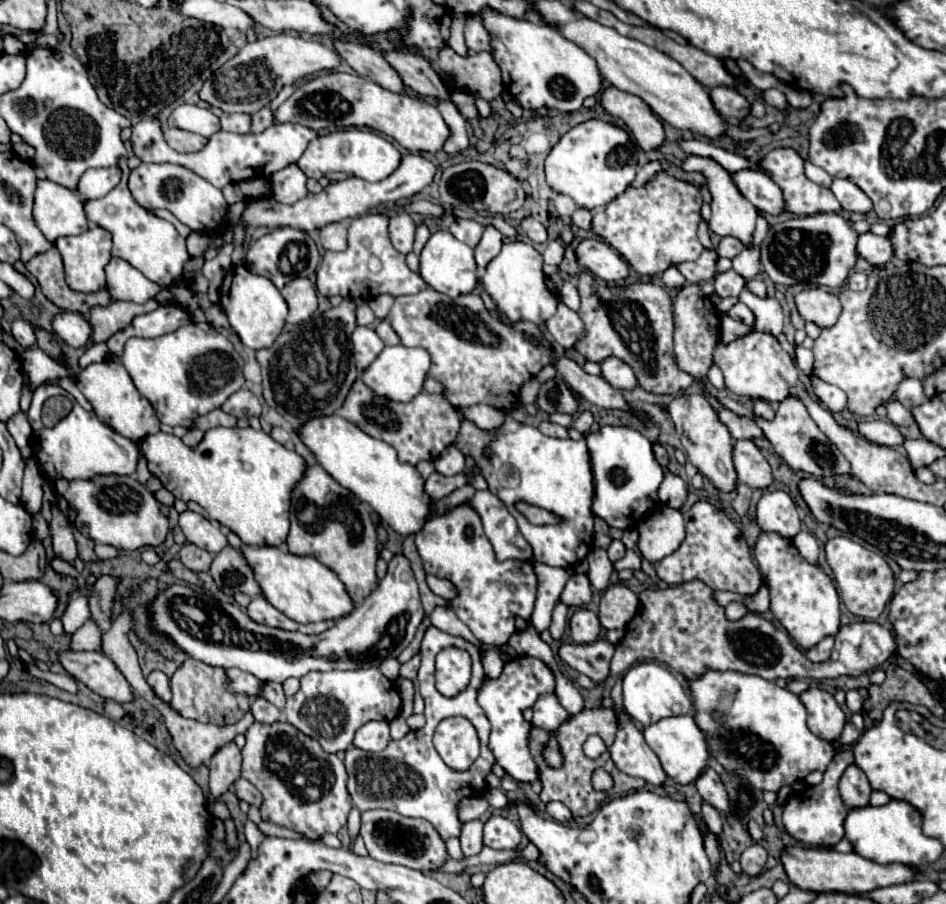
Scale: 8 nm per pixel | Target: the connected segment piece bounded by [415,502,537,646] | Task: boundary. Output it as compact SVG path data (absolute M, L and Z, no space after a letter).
M467 502L425 522L425 526L417 532L415 544L423 560L425 572L439 578L447 578L457 586L459 596L451 600L451 608L483 644L507 644L509 636L515 630L515 616L521 616L523 620L531 618L537 588L537 578L531 562L497 562L491 542L483 534L481 518Z

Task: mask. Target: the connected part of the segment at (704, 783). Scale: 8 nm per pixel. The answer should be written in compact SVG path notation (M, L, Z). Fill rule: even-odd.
M705 768L705 774L701 774L701 778L697 778L695 786L697 786L697 792L701 794L701 798L705 802L715 806L723 814L729 812L727 792L723 792L723 784L719 782L719 776L717 776L717 772L713 768Z

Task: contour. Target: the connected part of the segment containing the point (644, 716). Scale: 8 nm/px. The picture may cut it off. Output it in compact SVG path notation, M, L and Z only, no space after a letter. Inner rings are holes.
M641 662L631 666L623 676L623 706L625 712L635 718L641 726L649 726L667 716L689 714L693 704L689 694L677 682L677 678L657 662Z

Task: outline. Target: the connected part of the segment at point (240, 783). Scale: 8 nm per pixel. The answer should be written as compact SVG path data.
M239 778L239 780L235 782L235 794L237 794L239 800L245 800L245 802L257 806L257 808L263 804L261 792L259 792L249 780L245 780L245 778Z

